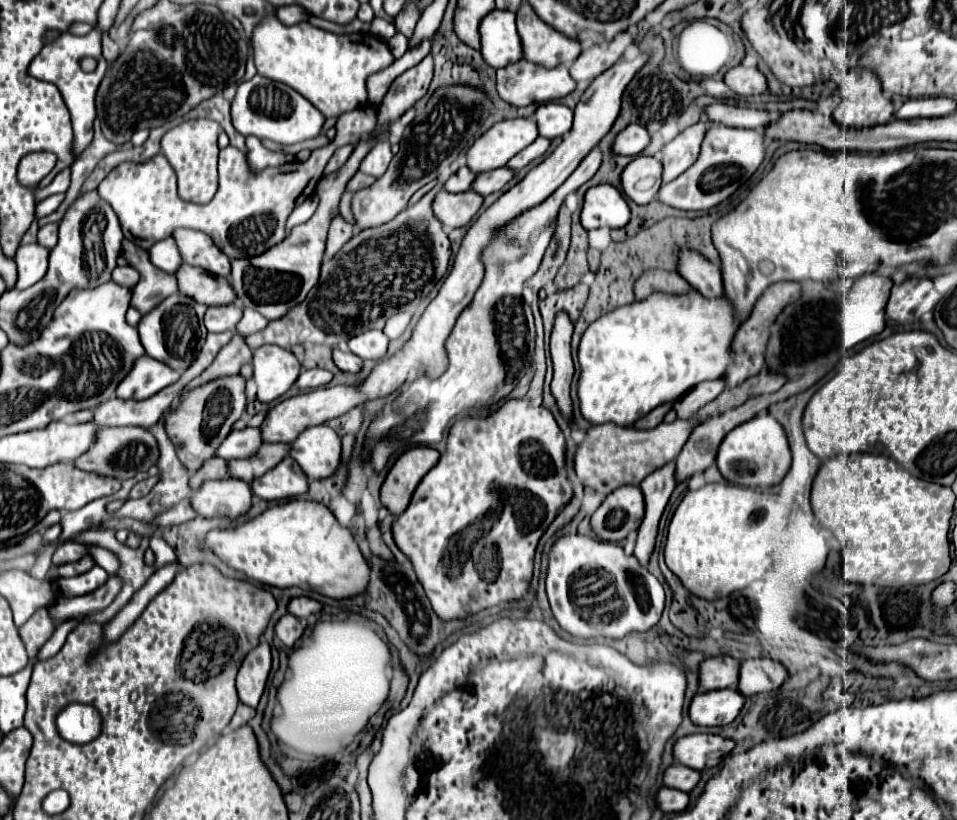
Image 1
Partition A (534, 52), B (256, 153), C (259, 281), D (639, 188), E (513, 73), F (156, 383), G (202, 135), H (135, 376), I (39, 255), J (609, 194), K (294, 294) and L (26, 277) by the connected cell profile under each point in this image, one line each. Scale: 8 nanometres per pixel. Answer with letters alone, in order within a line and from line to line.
A
B
C K
D
E
F H
G
I L
J

